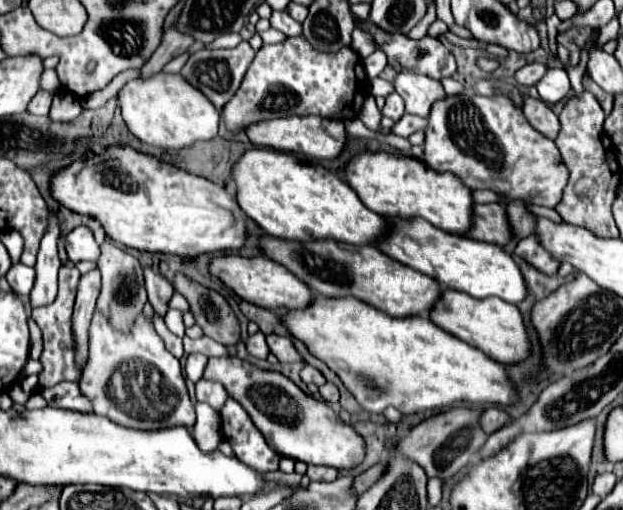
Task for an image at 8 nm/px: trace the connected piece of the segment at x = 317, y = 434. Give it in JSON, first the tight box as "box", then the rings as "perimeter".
{"box":[205,356,365,470],"perimeter":[[[237,356],[211,358],[205,368],[205,378],[219,380],[225,390],[247,408],[255,426],[263,432],[267,444],[281,456],[301,460],[305,464],[321,464],[337,470],[351,470],[365,458],[365,440],[327,404],[297,388],[287,376],[279,372],[259,370]]]}

